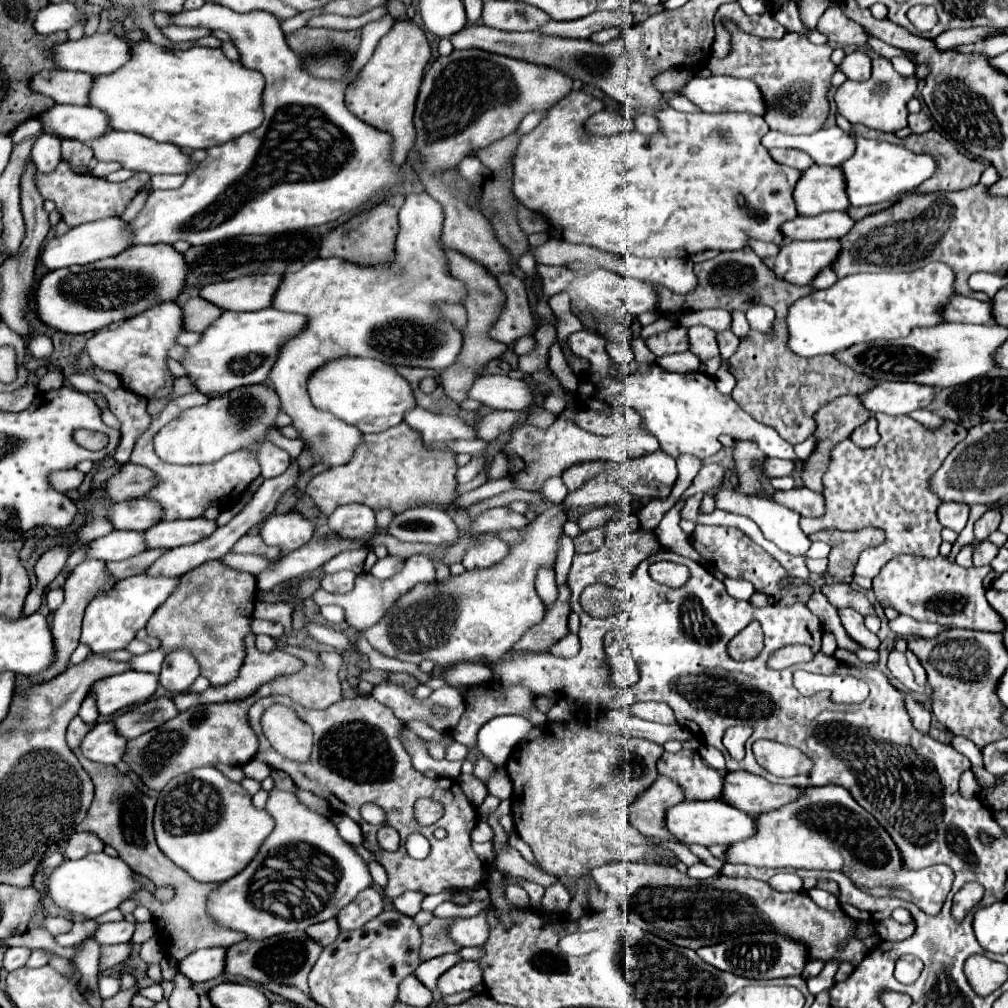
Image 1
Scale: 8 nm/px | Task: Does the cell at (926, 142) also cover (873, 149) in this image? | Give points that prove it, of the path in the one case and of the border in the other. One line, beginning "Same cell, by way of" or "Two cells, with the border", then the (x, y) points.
Two cells, with the border (857, 135), (867, 139), (880, 139), (892, 144), (904, 145), (914, 152), (928, 153), (935, 156), (937, 162), (935, 176), (926, 180), (915, 193)

